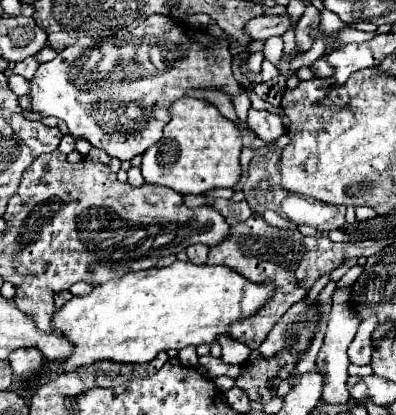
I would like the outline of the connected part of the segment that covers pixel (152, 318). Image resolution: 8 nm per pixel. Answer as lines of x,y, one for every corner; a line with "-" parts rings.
179,259
169,267
151,267
145,271
127,273
119,279
95,285
89,295
77,295
55,311
55,329
61,331
75,345
75,351
65,359
63,369
75,371
75,367
91,365
103,359
111,359
117,363
149,363
159,351
179,351
185,347
197,347
201,343
213,345
217,341
217,335
229,333
233,321
253,317
259,307
263,307
275,295
275,291
277,287
271,279
263,283
253,283
225,265
195,265
191,261

